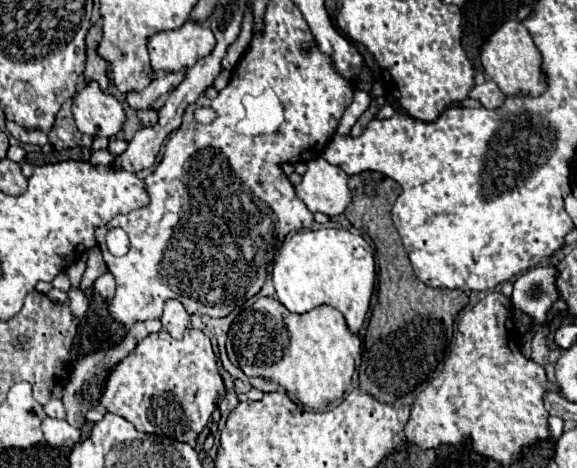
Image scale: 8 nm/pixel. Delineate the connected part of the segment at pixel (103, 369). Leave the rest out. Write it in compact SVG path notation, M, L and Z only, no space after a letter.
M159 320L137 322L137 324L133 324L133 328L127 332L127 336L123 338L123 342L119 342L119 344L115 344L115 346L111 346L111 348L105 348L105 350L97 350L97 352L93 352L93 354L87 354L85 358L81 358L81 360L73 366L73 370L71 370L71 374L69 374L69 380L67 380L65 388L63 388L63 398L61 398L61 400L63 400L65 410L67 410L67 418L65 418L65 420L67 420L69 424L73 424L75 428L81 428L81 424L85 422L87 410L95 408L95 404L99 402L101 392L103 392L103 388L105 388L105 380L107 380L107 376L109 376L113 364L121 362L121 360L137 346L137 342L141 342L145 336L149 336L151 332L159 332L159 330L161 330L161 322L159 322Z

